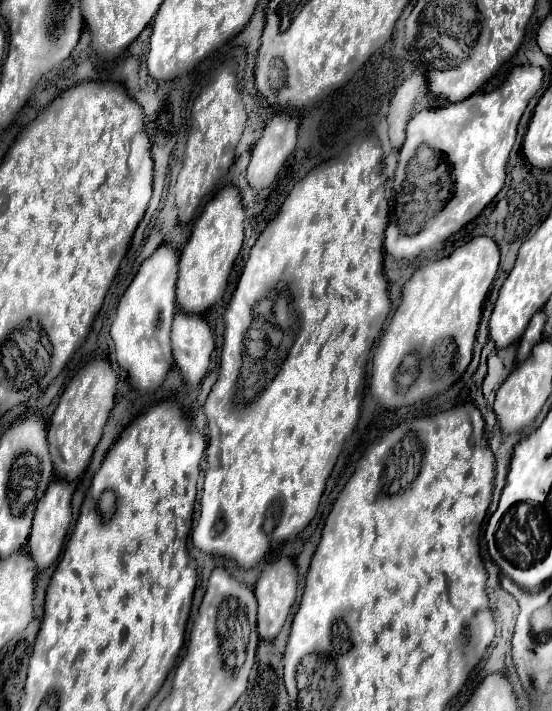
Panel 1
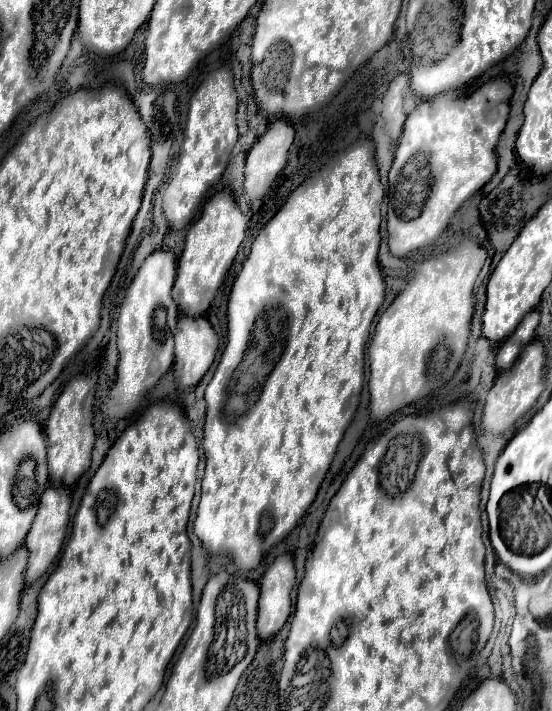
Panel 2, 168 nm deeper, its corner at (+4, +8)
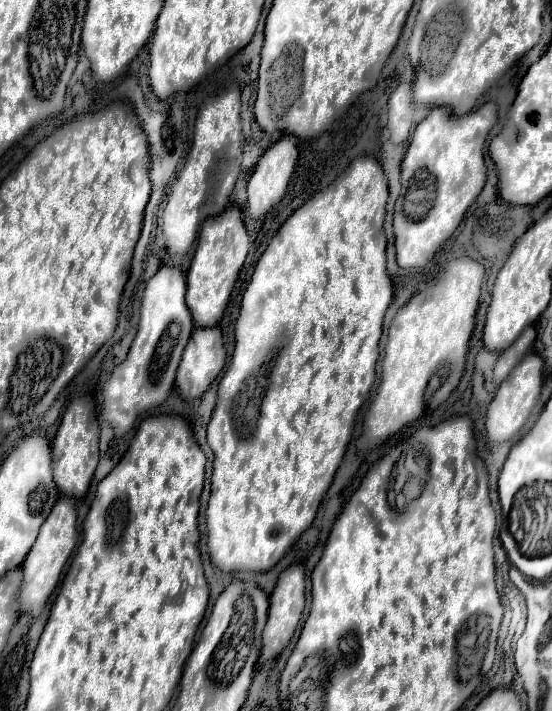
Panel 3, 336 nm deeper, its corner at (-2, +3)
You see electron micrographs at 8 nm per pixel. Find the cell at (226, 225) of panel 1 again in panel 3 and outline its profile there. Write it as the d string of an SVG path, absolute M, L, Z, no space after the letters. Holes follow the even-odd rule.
M239 205L227 207L221 215L209 217L201 225L197 251L187 271L187 295L185 295L195 327L213 327L223 317L239 269L245 263L247 251L249 251L249 237L247 237L247 229Z

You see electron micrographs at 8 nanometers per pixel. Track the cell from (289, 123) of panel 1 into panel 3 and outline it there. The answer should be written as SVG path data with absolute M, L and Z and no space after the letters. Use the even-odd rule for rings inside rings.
M283 135L259 157L247 183L247 203L253 219L259 219L283 199L297 155L297 137Z

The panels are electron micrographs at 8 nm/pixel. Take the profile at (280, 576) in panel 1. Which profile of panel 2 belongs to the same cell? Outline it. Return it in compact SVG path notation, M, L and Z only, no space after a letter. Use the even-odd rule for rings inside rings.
M283 554L265 570L259 588L259 616L257 632L261 640L271 640L287 622L291 614L291 590L295 584L293 558Z

